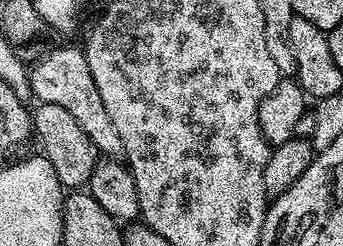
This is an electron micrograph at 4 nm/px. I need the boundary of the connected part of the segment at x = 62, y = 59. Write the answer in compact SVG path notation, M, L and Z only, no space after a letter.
M62 46L47 49L41 58L29 67L31 92L38 102L57 104L66 109L75 118L76 124L84 128L88 140L97 148L99 155L107 158L123 157L120 136L108 120L108 111L104 109L104 100L100 100L100 91L96 88L96 80L92 80L92 71L88 69L88 60L81 49L74 46Z

